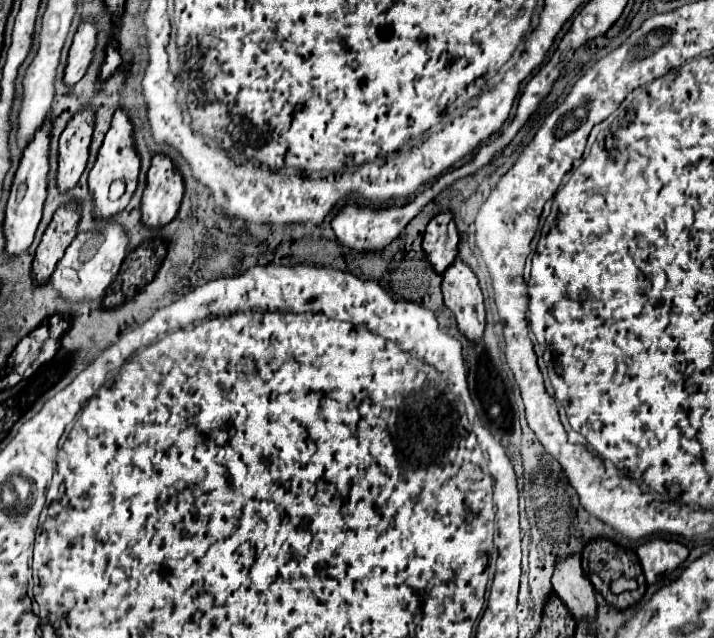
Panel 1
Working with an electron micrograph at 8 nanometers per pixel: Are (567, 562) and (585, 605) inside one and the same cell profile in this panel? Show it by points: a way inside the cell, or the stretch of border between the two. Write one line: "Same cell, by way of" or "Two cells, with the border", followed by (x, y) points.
Same cell, by way of (574, 584)

